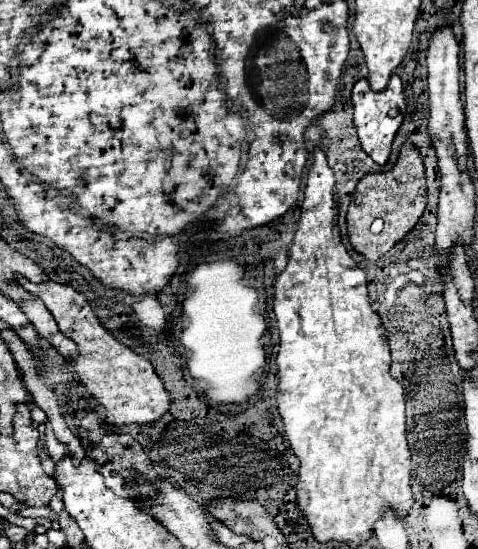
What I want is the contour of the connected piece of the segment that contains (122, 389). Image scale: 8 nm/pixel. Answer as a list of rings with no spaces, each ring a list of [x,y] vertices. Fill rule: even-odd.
[[[17,277],[17,281],[25,291],[33,293],[45,303],[45,307],[55,317],[61,333],[79,345],[79,355],[69,361],[69,373],[79,383],[83,383],[87,391],[105,407],[105,421],[109,425],[121,427],[131,423],[155,423],[169,411],[171,397],[163,381],[155,373],[151,361],[117,341],[117,337],[101,325],[89,301],[79,291],[55,281],[45,281],[37,285],[27,281],[25,277]]]

